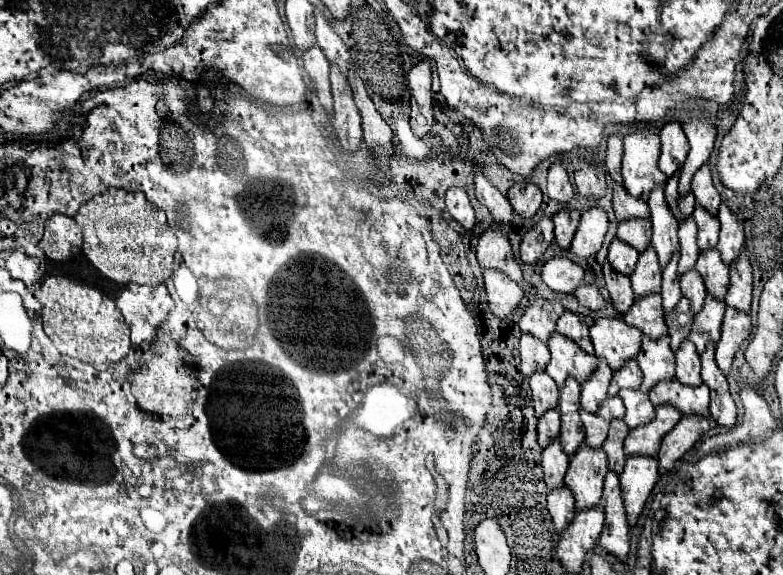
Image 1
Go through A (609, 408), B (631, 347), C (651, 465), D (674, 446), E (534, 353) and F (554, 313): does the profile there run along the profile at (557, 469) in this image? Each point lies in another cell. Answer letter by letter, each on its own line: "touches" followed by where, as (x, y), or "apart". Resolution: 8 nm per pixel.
A: apart
B: apart
C: apart
D: apart
E: apart
F: apart

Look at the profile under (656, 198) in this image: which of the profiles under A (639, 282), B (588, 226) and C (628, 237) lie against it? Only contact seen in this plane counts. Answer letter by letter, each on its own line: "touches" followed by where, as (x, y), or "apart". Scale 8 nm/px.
A: touches (657, 257)
B: apart
C: touches (650, 231)

